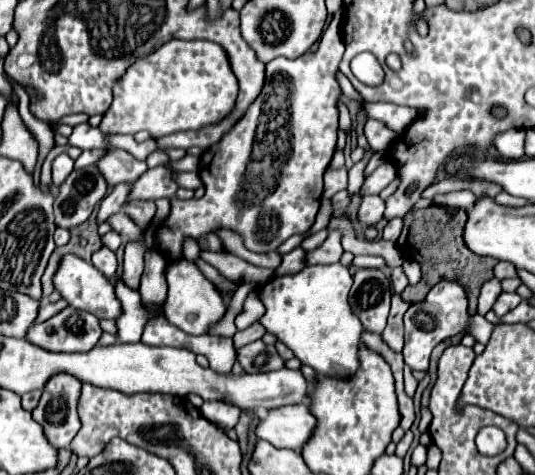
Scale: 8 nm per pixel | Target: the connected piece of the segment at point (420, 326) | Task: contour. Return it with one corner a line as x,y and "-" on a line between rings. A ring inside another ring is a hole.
447,279
439,281
425,297
421,303
413,303
409,311
405,313
405,347
403,347
403,357
405,363
411,369
417,371
427,371
429,369
429,357
435,345
441,341
455,337
455,335
471,335
477,343
487,343
491,337
493,325
485,321
481,315
469,315
467,311
467,293
459,283
451,283

